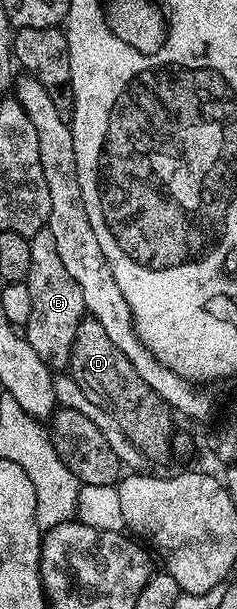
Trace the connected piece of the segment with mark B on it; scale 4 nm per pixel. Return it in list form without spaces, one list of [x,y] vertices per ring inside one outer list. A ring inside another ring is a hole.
[[[45,228],[29,241],[29,276],[26,284],[32,301],[32,315],[25,325],[25,337],[41,361],[52,368],[63,368],[70,363],[73,336],[77,336],[79,321],[85,317],[81,288],[77,288],[69,272],[65,272],[65,264],[61,264],[61,256],[57,252],[61,242],[55,237],[54,229]]]

